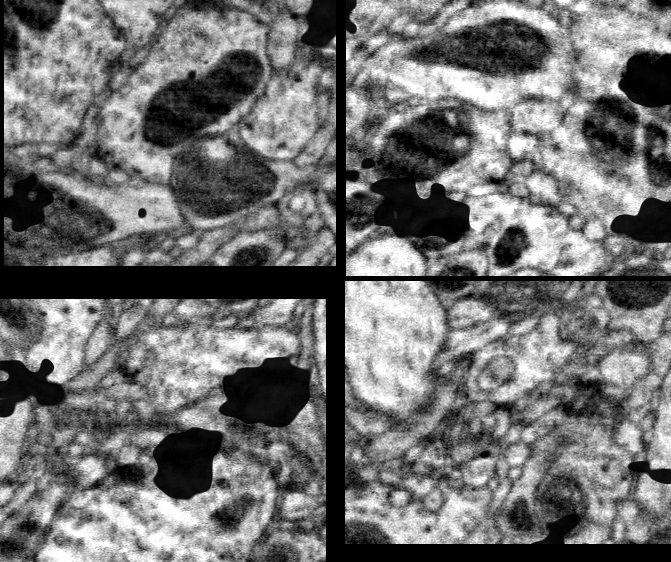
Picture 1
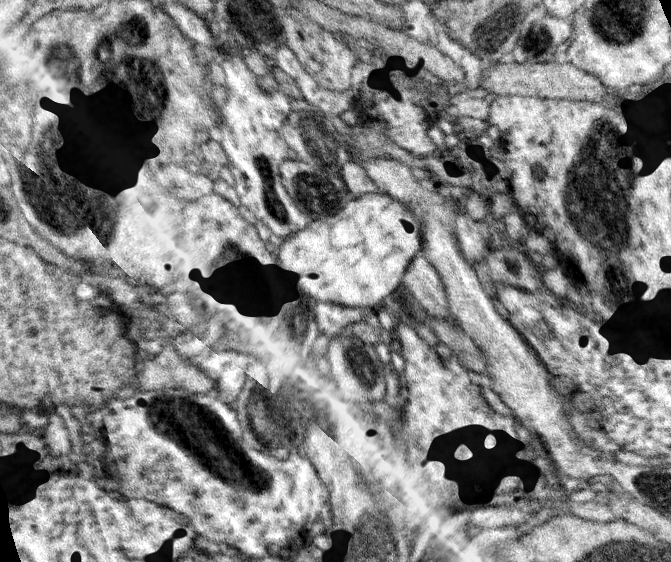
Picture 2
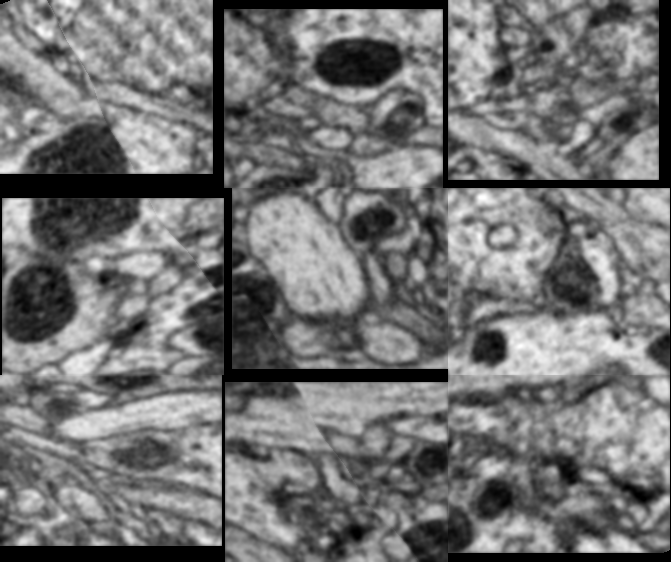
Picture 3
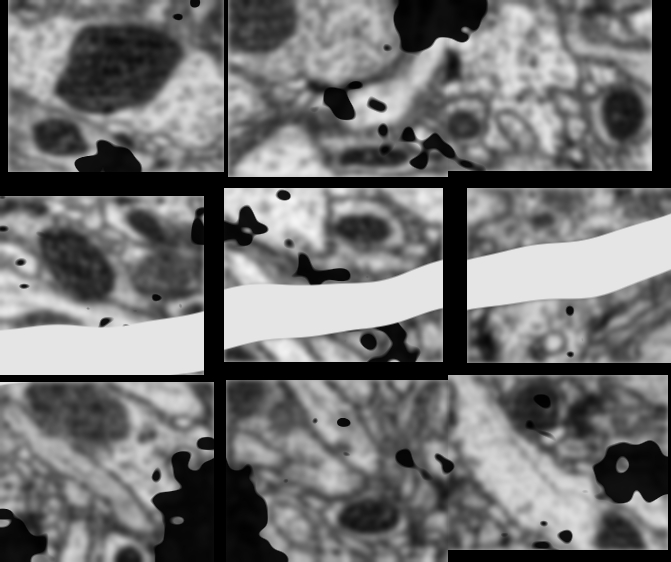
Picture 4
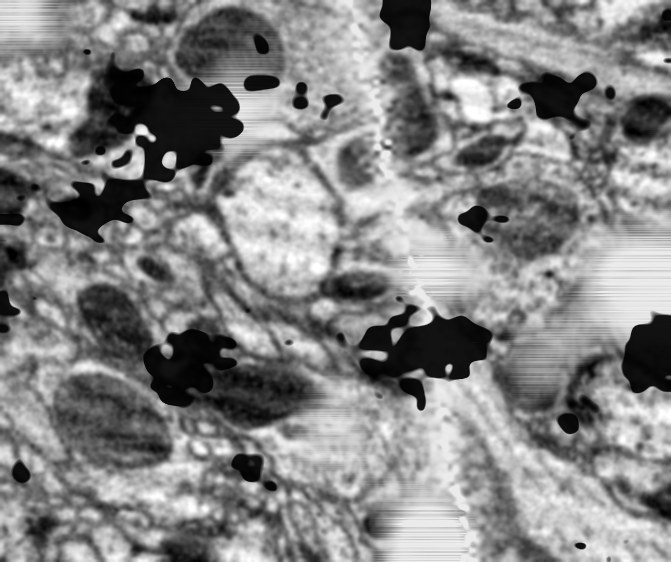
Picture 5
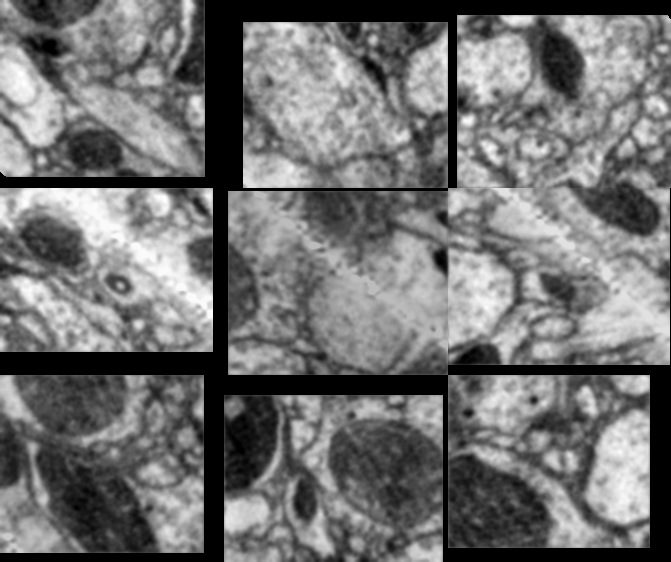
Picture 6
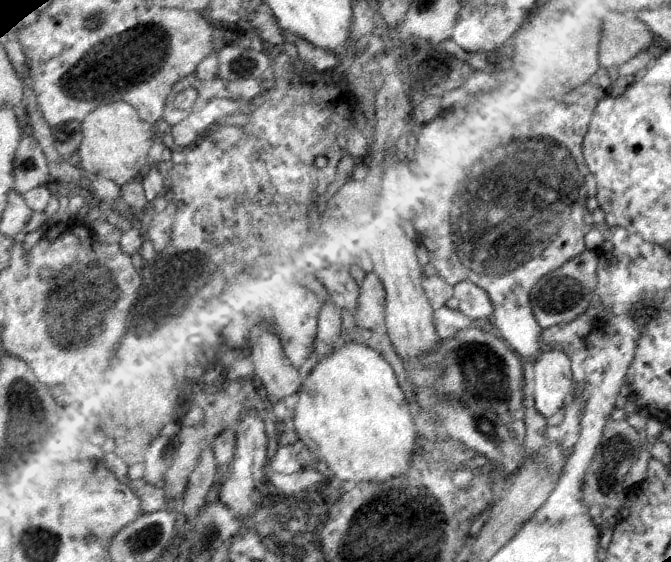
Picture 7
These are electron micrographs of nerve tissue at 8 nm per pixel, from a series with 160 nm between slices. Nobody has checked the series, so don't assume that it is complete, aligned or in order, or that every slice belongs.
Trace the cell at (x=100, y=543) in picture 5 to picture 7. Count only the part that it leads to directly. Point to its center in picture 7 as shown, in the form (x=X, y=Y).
(x=17, y=211)

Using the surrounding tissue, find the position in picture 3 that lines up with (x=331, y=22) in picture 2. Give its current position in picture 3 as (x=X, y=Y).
(x=114, y=453)

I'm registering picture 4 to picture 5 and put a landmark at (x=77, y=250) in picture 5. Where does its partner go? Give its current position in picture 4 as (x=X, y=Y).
(x=44, y=200)

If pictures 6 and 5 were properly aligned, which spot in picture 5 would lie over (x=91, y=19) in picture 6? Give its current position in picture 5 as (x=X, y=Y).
(x=298, y=64)

